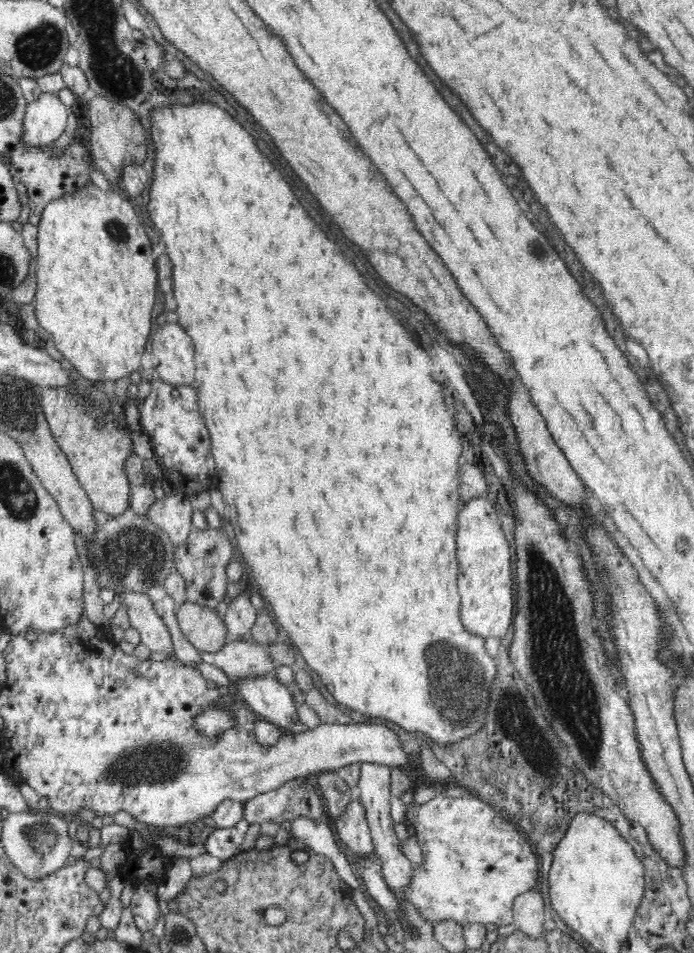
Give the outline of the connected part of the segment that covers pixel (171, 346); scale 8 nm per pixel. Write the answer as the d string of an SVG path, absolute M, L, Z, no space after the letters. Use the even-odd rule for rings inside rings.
M162 321L161 327L152 334L151 358L156 378L172 385L193 385L194 346L182 326Z

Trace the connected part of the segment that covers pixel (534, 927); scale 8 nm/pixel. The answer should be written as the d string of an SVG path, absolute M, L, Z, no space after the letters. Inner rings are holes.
M536 890L524 892L514 898L512 904L513 924L518 931L536 937L544 931L544 900Z

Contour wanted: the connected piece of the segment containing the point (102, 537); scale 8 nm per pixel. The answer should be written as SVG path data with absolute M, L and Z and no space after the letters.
M131 508L118 515L109 515L102 511L92 512L96 521L96 532L86 542L88 558L96 574L98 586L111 588L115 594L124 591L147 593L154 585L164 584L164 580L174 568L175 547L158 525L144 514L140 516Z

